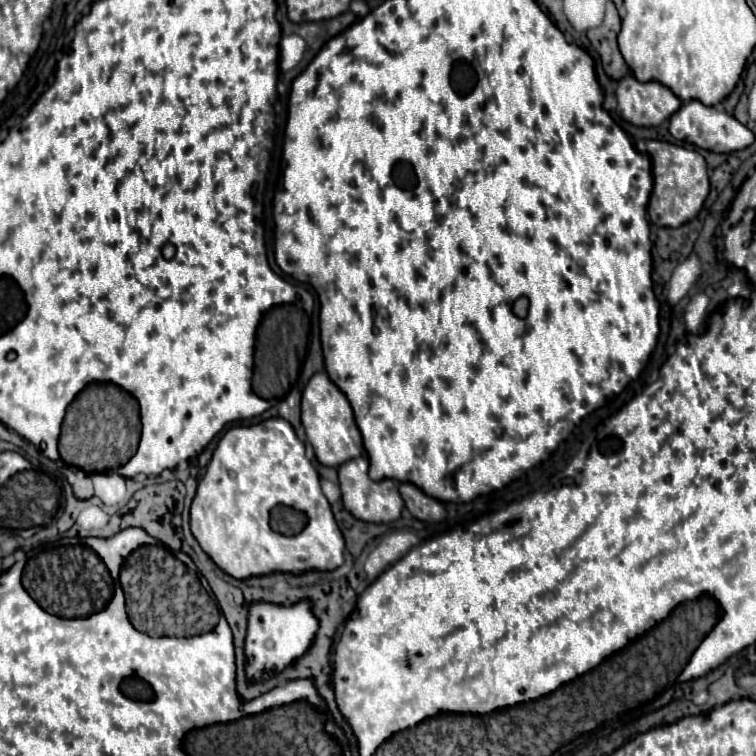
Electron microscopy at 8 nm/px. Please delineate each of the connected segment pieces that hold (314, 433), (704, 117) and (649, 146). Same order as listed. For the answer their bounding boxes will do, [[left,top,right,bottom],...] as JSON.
[[302,371,358,467],[670,101,754,153],[636,141,710,227]]

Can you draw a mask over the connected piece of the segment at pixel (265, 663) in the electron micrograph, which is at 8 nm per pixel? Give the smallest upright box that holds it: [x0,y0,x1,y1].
[246,601,316,677]

